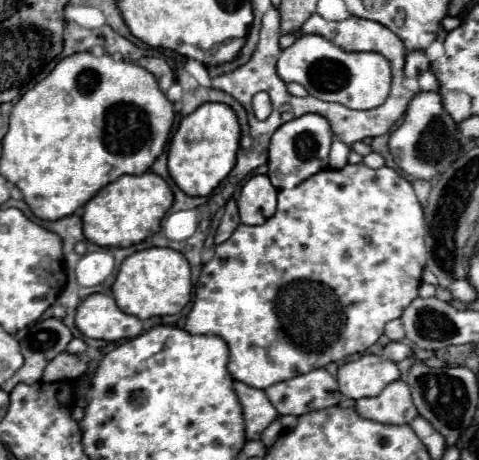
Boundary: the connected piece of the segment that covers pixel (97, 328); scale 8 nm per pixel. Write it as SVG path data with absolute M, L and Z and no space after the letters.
M92 293L78 305L76 327L82 335L104 341L138 337L144 329L138 317L120 311L116 301L104 293Z

